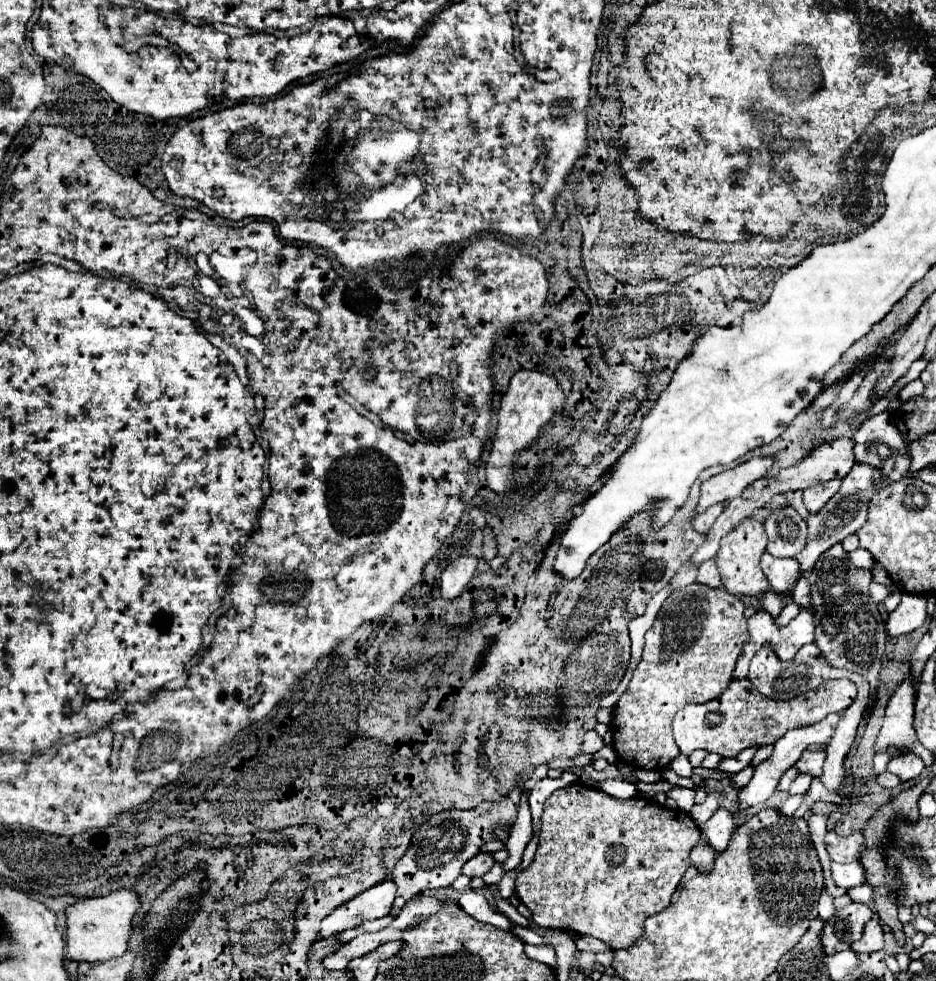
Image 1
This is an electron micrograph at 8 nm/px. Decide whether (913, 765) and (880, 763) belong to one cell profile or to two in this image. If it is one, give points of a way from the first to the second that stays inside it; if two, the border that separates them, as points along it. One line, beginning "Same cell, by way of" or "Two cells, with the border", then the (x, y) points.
Two cells, with the border (887, 771), (888, 763), (893, 758), (902, 756), (906, 751)

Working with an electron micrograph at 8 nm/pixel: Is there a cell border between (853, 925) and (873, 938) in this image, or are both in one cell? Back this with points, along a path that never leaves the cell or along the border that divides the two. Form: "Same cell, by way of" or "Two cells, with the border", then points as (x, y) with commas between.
Two cells, with the border (851, 949), (852, 942), (859, 941), (862, 938), (864, 927), (867, 925), (867, 922), (870, 922), (875, 916)

